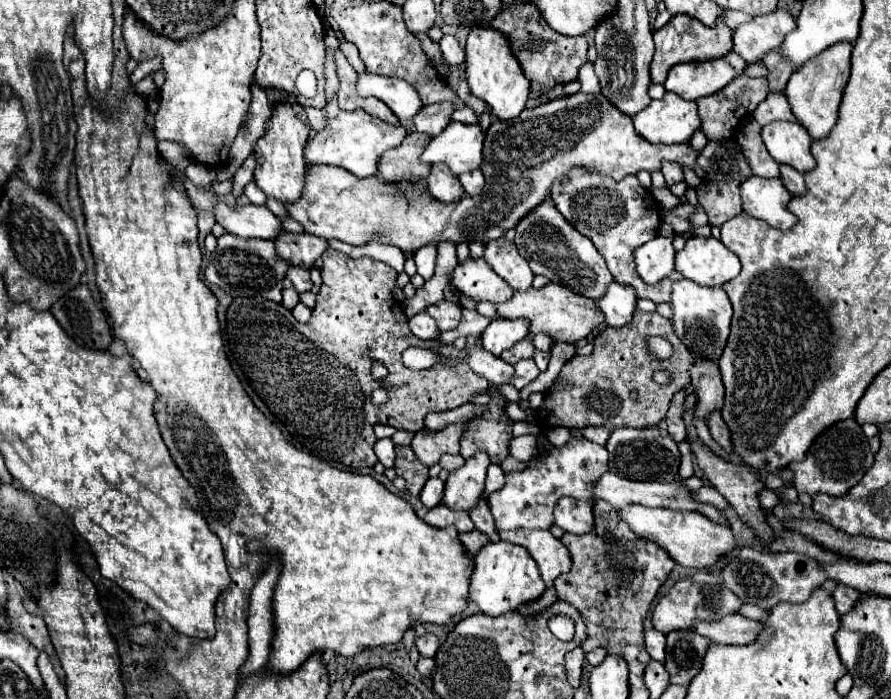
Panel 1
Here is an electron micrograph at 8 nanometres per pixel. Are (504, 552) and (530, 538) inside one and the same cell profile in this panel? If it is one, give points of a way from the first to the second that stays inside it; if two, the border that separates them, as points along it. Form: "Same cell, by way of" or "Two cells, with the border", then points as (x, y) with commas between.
Two cells, with the border (501, 540), (521, 545), (528, 550), (532, 559), (536, 561), (542, 581), (544, 581), (547, 588)

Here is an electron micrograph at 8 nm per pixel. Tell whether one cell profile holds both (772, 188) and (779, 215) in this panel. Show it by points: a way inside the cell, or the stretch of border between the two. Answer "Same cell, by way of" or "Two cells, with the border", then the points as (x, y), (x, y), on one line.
Same cell, by way of (772, 202)

